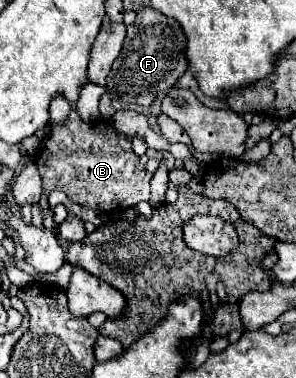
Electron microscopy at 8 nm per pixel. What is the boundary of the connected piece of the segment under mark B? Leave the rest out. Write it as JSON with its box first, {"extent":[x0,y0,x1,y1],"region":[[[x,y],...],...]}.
{"extent":[36,109,152,211],"region":[[[74,109],[64,125],[50,125],[48,135],[42,139],[36,165],[44,185],[40,199],[42,209],[48,209],[48,195],[54,189],[64,191],[72,203],[94,211],[128,209],[150,197],[152,175],[134,155],[132,145],[112,133],[108,119],[86,123]]]}

